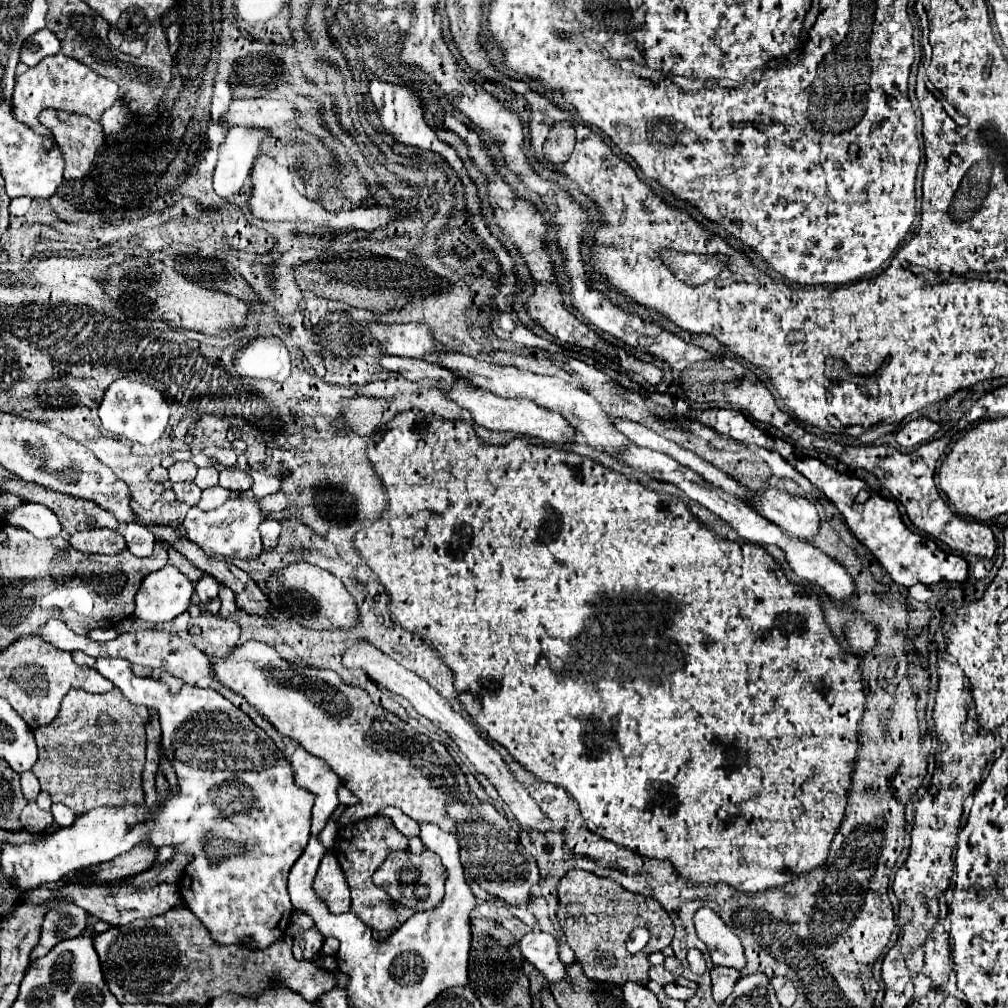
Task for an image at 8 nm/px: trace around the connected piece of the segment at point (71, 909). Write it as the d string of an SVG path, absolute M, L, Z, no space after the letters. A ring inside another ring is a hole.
M59 901L57 905L51 905L47 911L47 919L41 923L41 939L31 951L31 959L47 955L59 941L67 937L79 937L87 929L87 917L85 909Z

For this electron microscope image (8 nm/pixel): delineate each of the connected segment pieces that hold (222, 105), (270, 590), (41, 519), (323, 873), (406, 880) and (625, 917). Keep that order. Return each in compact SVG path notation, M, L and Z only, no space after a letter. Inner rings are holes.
M217 81L215 89L213 89L213 97L211 97L211 117L213 117L213 121L217 125L221 125L219 117L229 107L229 103L231 103L231 87L229 87L229 83Z
M295 561L283 569L273 571L267 579L267 597L273 609L277 609L283 617L289 617L309 629L351 629L359 617L357 605L341 583L341 579L305 561Z
M23 503L15 509L9 509L9 511L3 513L1 521L11 525L11 527L27 529L29 533L33 533L39 539L55 537L63 531L57 515L51 513L51 509L37 505L37 503Z
M331 851L325 853L325 857L319 863L319 869L313 879L313 889L317 891L317 897L327 905L331 913L339 915L339 913L349 911L349 905L351 905L349 887Z
M395 851L373 875L373 883L383 891L387 891L387 895L395 905L403 905L413 911L435 909L443 901L445 879L447 879L445 867L441 865L439 857L431 851L423 851L421 855L413 855L411 851Z
M573 869L565 875L557 887L559 893L559 909L557 919L565 927L567 945L575 951L577 963L583 967L585 975L593 981L609 983L609 985L625 985L625 981L633 981L637 985L649 983L649 953L661 951L673 941L673 921L653 901L653 897L641 897L639 893L629 893L621 889L615 881L597 877L587 871ZM635 927L645 927L651 933L647 947L639 953L629 953L625 949L625 941Z

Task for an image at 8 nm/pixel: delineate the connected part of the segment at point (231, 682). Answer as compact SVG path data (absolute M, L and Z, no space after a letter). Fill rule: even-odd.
M247 641L239 645L231 657L211 659L211 663L221 685L243 695L247 703L253 705L281 735L295 739L311 755L325 759L341 777L343 785L361 799L361 805L347 807L337 827L351 825L353 821L369 815L377 815L381 809L393 805L419 823L433 823L447 833L457 833L457 821L447 815L445 807L449 803L467 803L471 799L471 791L461 767L455 763L443 743L417 733L401 717L383 709L381 705L375 705L365 691L343 683L335 671L309 669L287 663L273 647L261 641Z

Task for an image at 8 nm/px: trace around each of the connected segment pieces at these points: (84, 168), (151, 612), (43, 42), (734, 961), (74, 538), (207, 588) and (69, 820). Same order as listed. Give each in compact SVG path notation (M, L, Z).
M43 109L39 113L39 123L45 125L47 129L51 129L55 135L55 141L65 157L65 179L71 181L71 179L87 177L87 173L91 171L91 165L93 165L93 159L103 145L101 125L97 121L91 121L85 115L73 115L73 113L59 111L59 109Z
M165 565L149 573L139 591L133 619L161 623L185 613L193 597L193 583L177 567Z
M41 29L41 33L33 33L33 37L29 37L29 41L21 47L21 61L27 67L35 67L47 55L57 55L59 51L59 39L49 29Z
M701 907L695 913L695 927L699 939L707 945L711 961L721 967L743 969L745 967L745 951L739 937L729 931L729 927L721 921L717 913L709 907Z
M91 529L71 535L71 545L77 551L83 553L105 553L105 555L117 555L127 549L127 543L121 533L111 529Z
M203 575L199 579L199 583L195 585L195 593L197 593L201 605L205 605L209 599L217 597L217 593L219 593L219 581L215 577L211 577L211 575Z
M53 805L51 813L55 817L55 823L61 827L69 827L69 825L73 825L73 819L77 819L77 815L73 811L69 811L65 805Z

